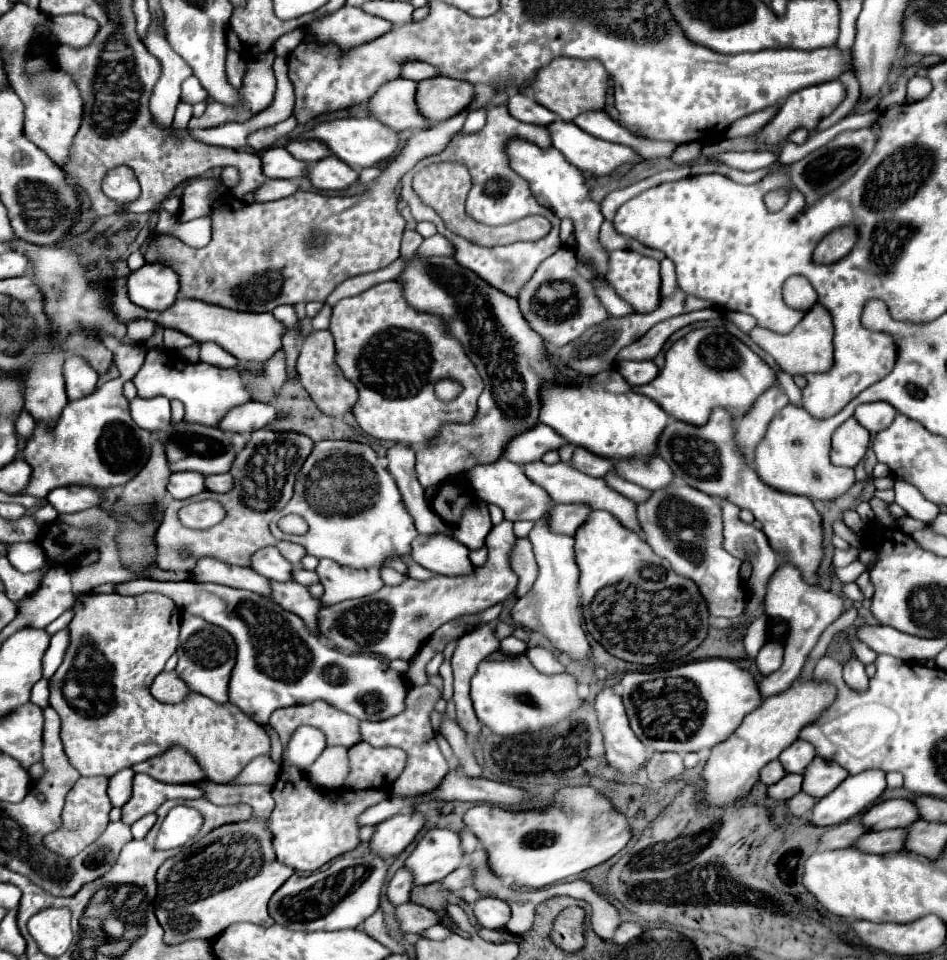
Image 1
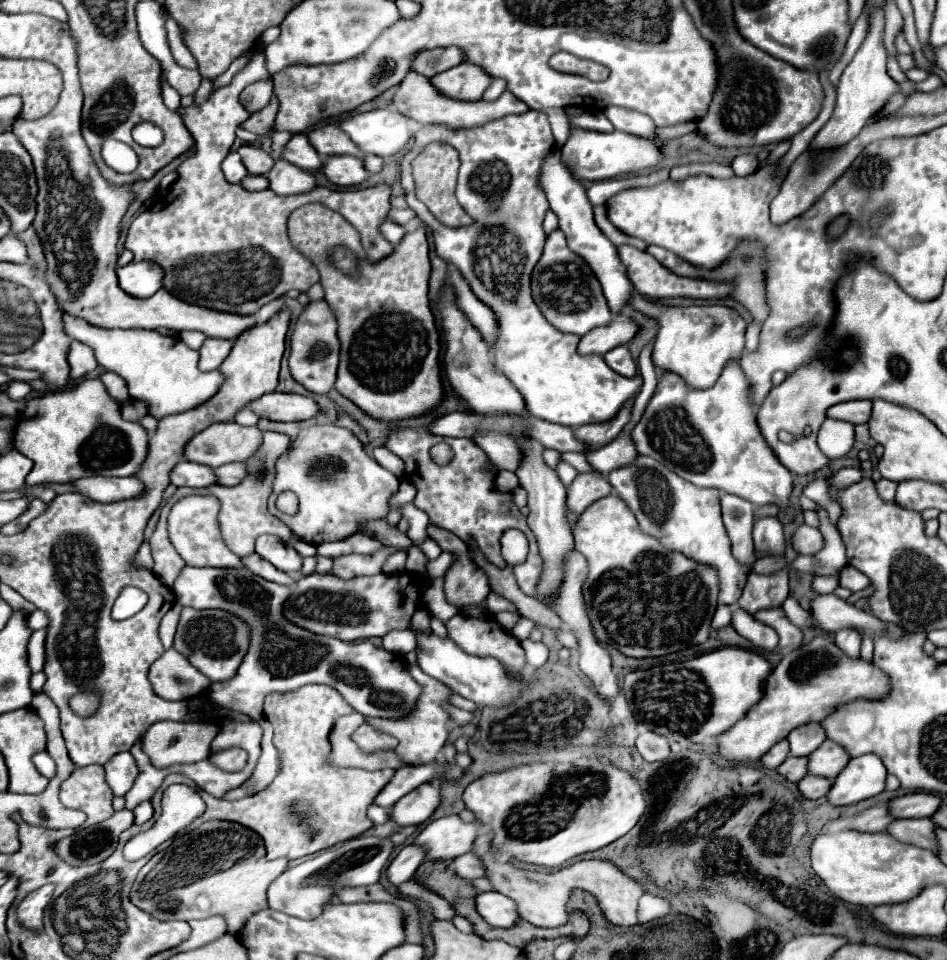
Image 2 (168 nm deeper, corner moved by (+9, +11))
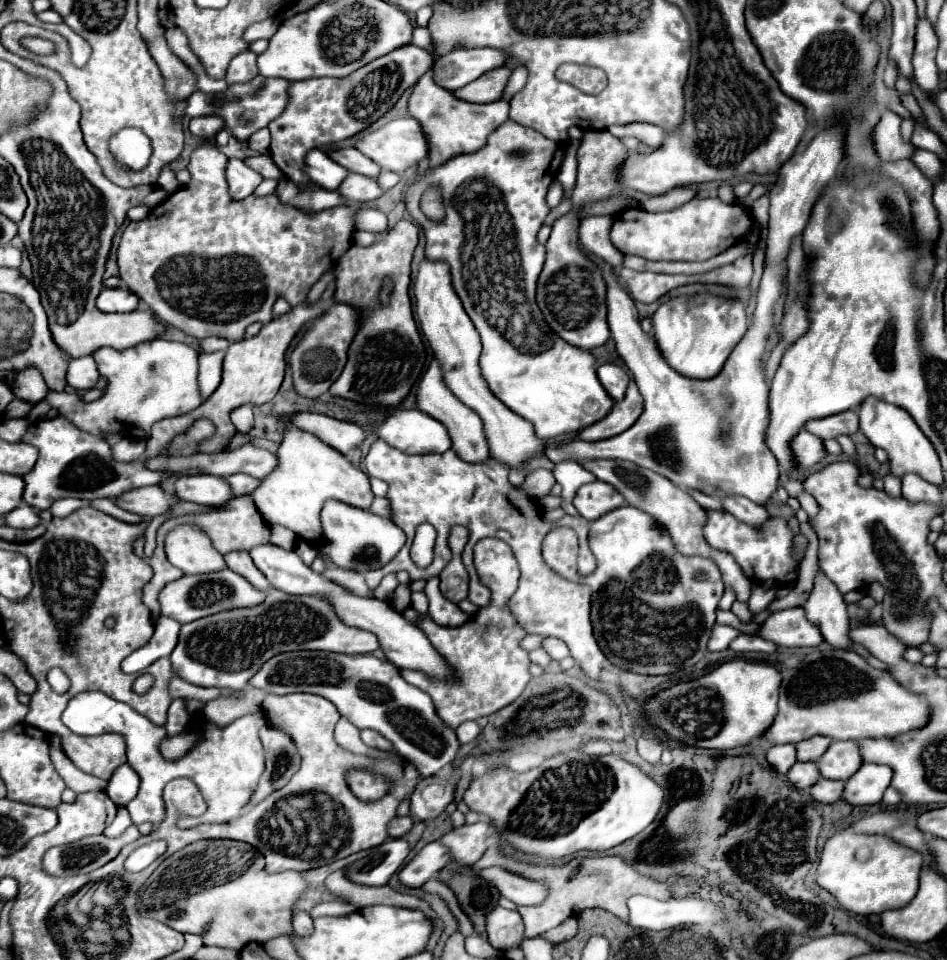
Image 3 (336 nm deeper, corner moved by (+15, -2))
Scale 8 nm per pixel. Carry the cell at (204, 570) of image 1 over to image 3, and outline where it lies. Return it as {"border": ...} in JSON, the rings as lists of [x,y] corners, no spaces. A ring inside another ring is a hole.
{"border":[[[180,525],[166,537],[168,561],[184,573],[210,573],[226,567],[224,557],[194,525]]]}

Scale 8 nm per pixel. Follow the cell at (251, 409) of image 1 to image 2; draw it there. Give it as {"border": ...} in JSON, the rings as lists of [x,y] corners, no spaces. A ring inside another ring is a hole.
{"border":[[[264,394],[258,400],[250,402],[246,408],[250,408],[256,416],[268,418],[268,420],[280,420],[280,422],[292,422],[292,420],[308,420],[318,412],[318,406],[312,398],[298,396],[298,394]]]}

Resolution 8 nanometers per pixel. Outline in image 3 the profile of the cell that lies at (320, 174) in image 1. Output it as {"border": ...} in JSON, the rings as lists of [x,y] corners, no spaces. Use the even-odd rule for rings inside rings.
{"border":[[[350,173],[348,181],[344,181],[344,185],[340,185],[338,191],[348,201],[356,201],[356,203],[368,203],[368,201],[374,201],[380,195],[384,195],[384,191],[378,187],[376,179],[368,179],[364,175],[356,175],[356,173]]]}

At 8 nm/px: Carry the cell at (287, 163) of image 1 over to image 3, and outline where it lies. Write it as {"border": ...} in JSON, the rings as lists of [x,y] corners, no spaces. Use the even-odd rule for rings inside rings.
{"border":[[[314,149],[312,153],[308,153],[308,157],[306,157],[306,171],[308,171],[308,177],[318,187],[328,189],[328,191],[336,191],[340,187],[340,183],[348,175],[348,169],[344,169],[342,165],[332,161],[328,157],[328,153],[324,153],[320,149]]]}

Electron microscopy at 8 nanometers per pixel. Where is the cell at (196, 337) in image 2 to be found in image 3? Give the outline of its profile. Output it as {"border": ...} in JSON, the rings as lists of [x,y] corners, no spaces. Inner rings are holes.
{"border":[[[206,337],[206,339],[202,339],[202,345],[204,345],[202,351],[218,351],[218,349],[228,349],[230,341],[222,339],[222,337]]]}

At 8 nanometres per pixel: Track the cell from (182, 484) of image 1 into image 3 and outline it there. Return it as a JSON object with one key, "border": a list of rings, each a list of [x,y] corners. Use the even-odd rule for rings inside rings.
{"border":[[[216,475],[180,477],[176,481],[176,495],[182,501],[194,501],[200,505],[224,505],[234,497],[228,481]]]}

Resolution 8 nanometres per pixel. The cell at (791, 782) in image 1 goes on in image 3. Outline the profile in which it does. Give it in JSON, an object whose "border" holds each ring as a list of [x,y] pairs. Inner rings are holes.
{"border":[[[808,761],[808,763],[796,763],[788,771],[788,779],[798,787],[798,789],[808,789],[820,779],[820,769],[818,763]]]}

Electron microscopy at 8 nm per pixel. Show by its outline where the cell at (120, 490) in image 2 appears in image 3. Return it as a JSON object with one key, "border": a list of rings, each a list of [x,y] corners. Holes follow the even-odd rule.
{"border":[[[140,487],[140,489],[132,489],[128,493],[124,493],[124,497],[116,499],[116,505],[144,515],[144,517],[156,517],[156,515],[164,515],[168,513],[176,503],[180,503],[180,499],[176,495],[166,493],[162,487]]]}

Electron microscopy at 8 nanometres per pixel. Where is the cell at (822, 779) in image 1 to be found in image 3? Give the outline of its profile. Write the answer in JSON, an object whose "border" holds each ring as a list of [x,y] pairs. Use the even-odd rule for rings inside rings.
{"border":[[[832,741],[830,749],[820,757],[820,773],[826,779],[850,779],[862,767],[858,741]]]}

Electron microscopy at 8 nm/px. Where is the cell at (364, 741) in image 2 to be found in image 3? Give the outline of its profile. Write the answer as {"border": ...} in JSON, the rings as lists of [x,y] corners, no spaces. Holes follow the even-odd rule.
{"border":[[[362,729],[362,731],[360,731],[360,737],[362,737],[362,741],[364,741],[368,747],[382,749],[382,751],[392,749],[392,743],[390,743],[386,737],[382,737],[378,731],[374,731],[374,729]]]}

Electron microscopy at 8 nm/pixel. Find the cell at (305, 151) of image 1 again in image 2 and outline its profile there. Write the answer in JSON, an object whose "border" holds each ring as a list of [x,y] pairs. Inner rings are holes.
{"border":[[[326,124],[320,128],[314,128],[308,132],[310,144],[318,150],[320,156],[334,156],[334,154],[352,154],[358,158],[364,158],[364,152],[360,152],[346,134],[342,134],[336,124]]]}

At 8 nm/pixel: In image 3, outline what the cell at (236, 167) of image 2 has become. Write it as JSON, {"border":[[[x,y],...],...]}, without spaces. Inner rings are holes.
{"border":[[[230,159],[226,169],[226,179],[230,185],[230,195],[234,199],[244,199],[254,193],[254,189],[262,183],[262,175],[248,167],[242,159]]]}

